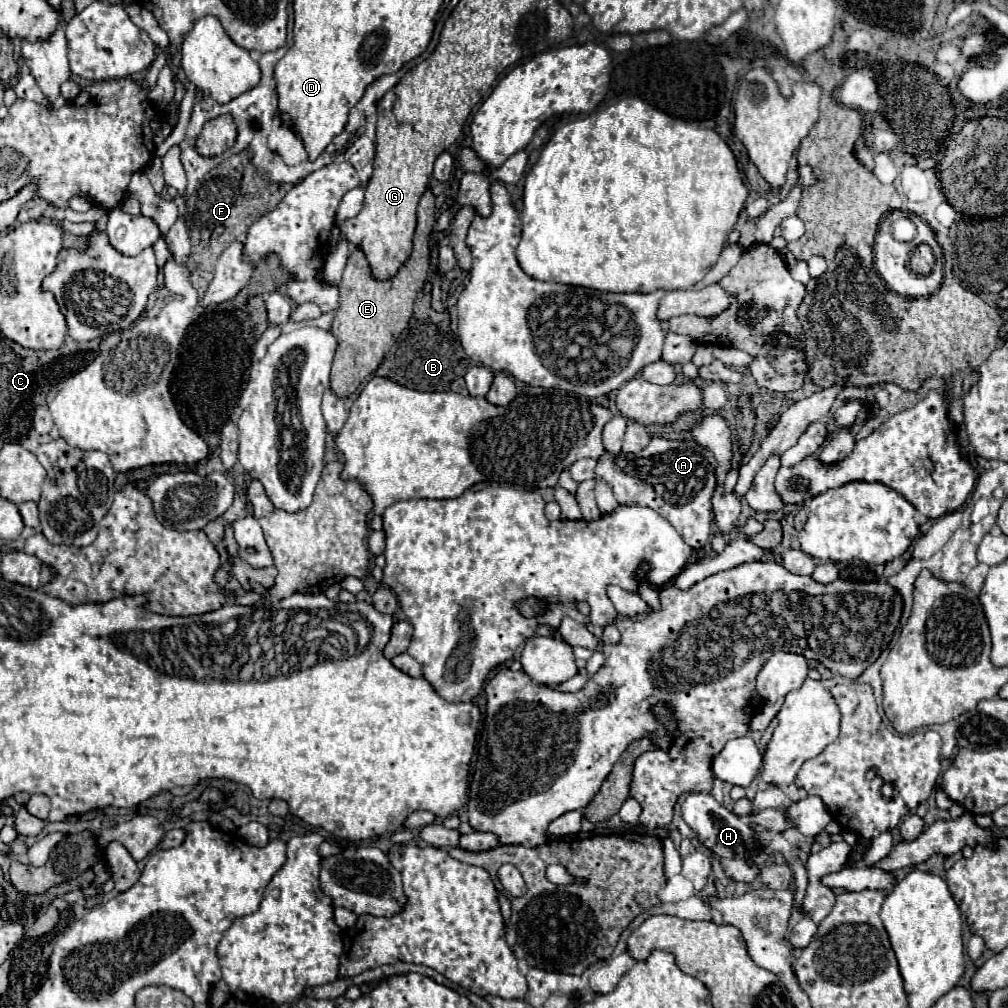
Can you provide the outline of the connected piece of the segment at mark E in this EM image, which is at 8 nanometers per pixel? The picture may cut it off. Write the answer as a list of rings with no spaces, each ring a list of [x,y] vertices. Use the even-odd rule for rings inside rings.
[[[427,189],[417,205],[417,229],[413,237],[411,257],[391,279],[375,279],[371,275],[371,267],[365,253],[359,247],[351,251],[347,267],[343,271],[343,283],[339,283],[341,305],[335,313],[331,327],[331,333],[335,333],[335,339],[339,343],[331,369],[331,387],[335,389],[335,393],[339,393],[339,397],[351,395],[361,385],[361,381],[365,381],[365,377],[375,373],[375,369],[381,365],[387,351],[391,349],[393,341],[407,327],[409,317],[413,313],[413,303],[421,293],[429,271],[429,235],[435,223],[433,213],[435,195],[431,189]]]

